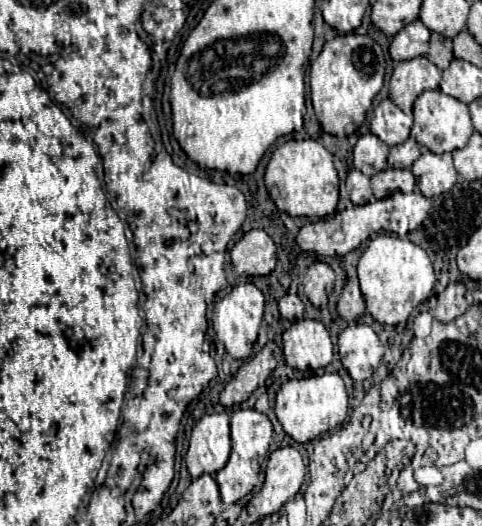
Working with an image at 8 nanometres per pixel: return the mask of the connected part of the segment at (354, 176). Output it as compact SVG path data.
M353 169L347 175L347 191L351 195L353 205L365 205L365 203L373 201L373 191L371 191L369 177L361 175L361 171L357 171L357 169Z

